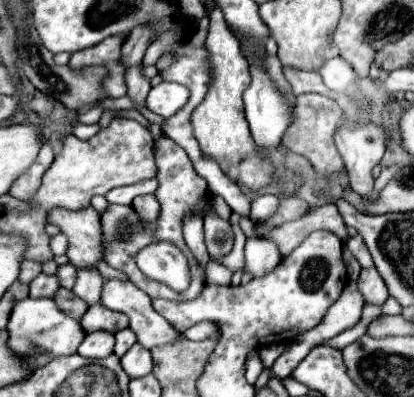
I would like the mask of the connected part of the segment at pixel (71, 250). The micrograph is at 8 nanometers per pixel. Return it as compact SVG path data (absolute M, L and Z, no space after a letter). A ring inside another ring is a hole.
M52 208L48 214L48 224L60 228L64 236L68 236L68 250L66 256L70 264L78 268L94 268L100 254L100 214L92 208L80 210L66 210L66 208Z

